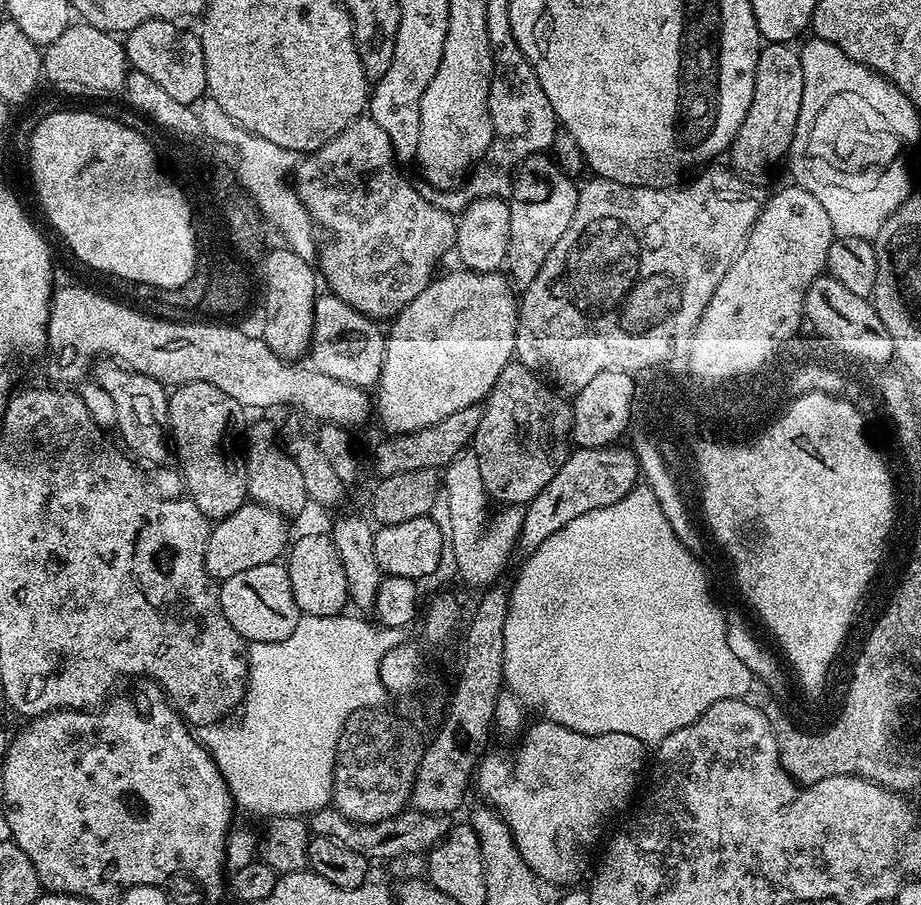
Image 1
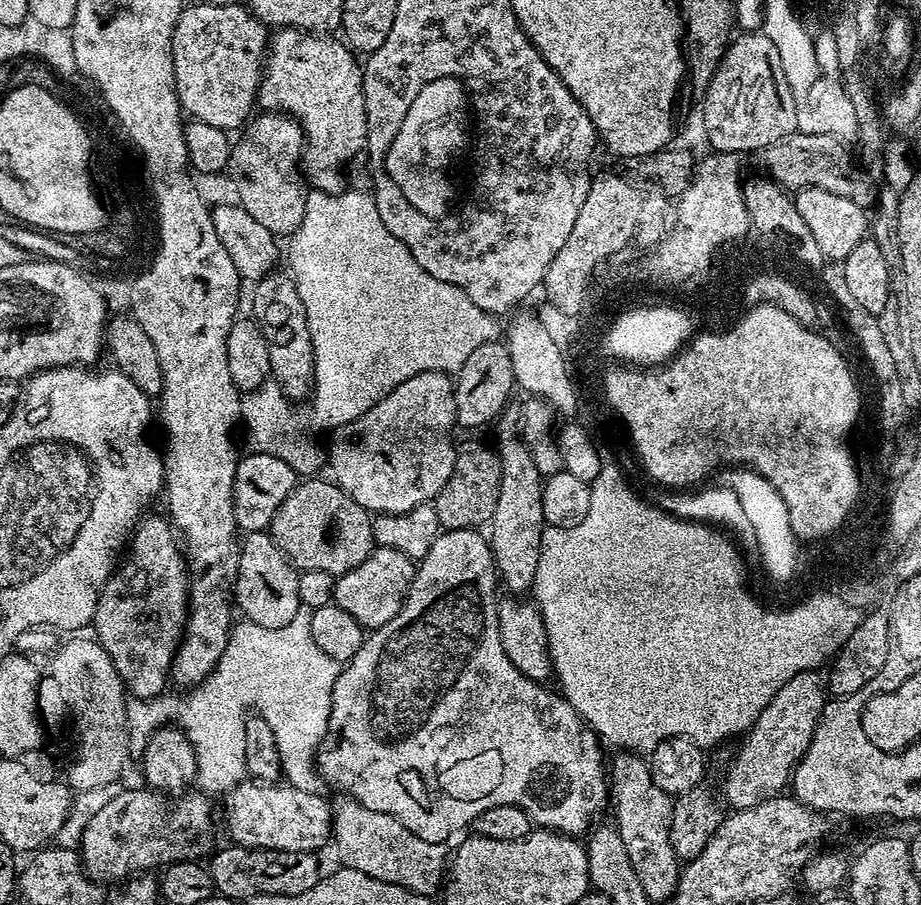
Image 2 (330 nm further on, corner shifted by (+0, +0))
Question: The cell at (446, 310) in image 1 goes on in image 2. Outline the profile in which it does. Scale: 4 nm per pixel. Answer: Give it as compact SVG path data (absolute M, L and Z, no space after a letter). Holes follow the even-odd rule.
M423 372L414 378L406 378L382 402L375 404L366 414L344 428L335 429L332 449L326 452L326 460L332 464L331 479L358 502L369 514L402 514L414 510L414 506L435 501L436 495L451 478L457 449L452 448L452 428L457 427L454 380L446 372Z

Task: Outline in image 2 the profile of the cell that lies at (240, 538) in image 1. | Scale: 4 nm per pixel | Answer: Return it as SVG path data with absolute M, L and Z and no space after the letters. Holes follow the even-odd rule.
M308 478L297 483L286 502L278 506L270 535L293 568L300 572L326 570L326 574L337 577L366 562L372 552L372 516L331 479L320 479Z

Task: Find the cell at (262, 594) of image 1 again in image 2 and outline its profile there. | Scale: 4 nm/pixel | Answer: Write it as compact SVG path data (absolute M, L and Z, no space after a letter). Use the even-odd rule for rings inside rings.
M267 531L249 532L240 544L240 561L234 589L234 604L244 611L243 619L249 624L281 628L298 614L302 607L298 598L298 572L278 550Z

